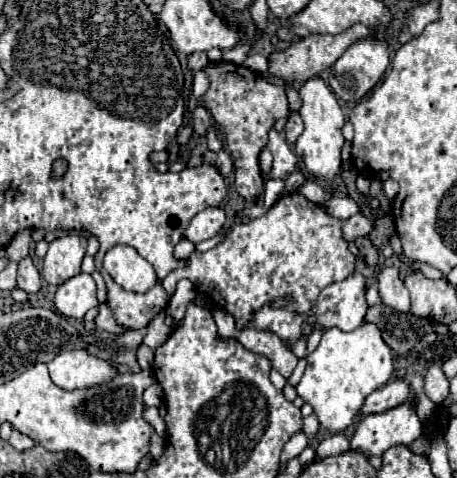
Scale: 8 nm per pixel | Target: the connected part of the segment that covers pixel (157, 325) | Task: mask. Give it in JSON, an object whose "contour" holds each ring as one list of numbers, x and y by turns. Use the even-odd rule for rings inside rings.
{"contour":[[161,311,161,313,159,313,157,317,153,317,151,323,147,325,147,335,145,335,145,339,143,339,143,343,145,343,147,347,157,349,159,345,163,345,163,343,167,341,167,337,169,337,169,333,171,333,171,327,165,325,165,317,167,317,167,313]]}

